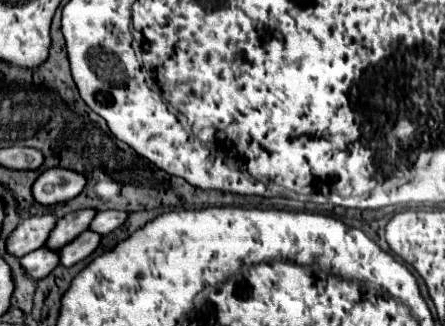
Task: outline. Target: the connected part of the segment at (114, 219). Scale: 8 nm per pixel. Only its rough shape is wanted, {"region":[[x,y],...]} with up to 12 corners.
{"region":[[102,210],[90,230],[106,236],[128,220],[126,212]]}

